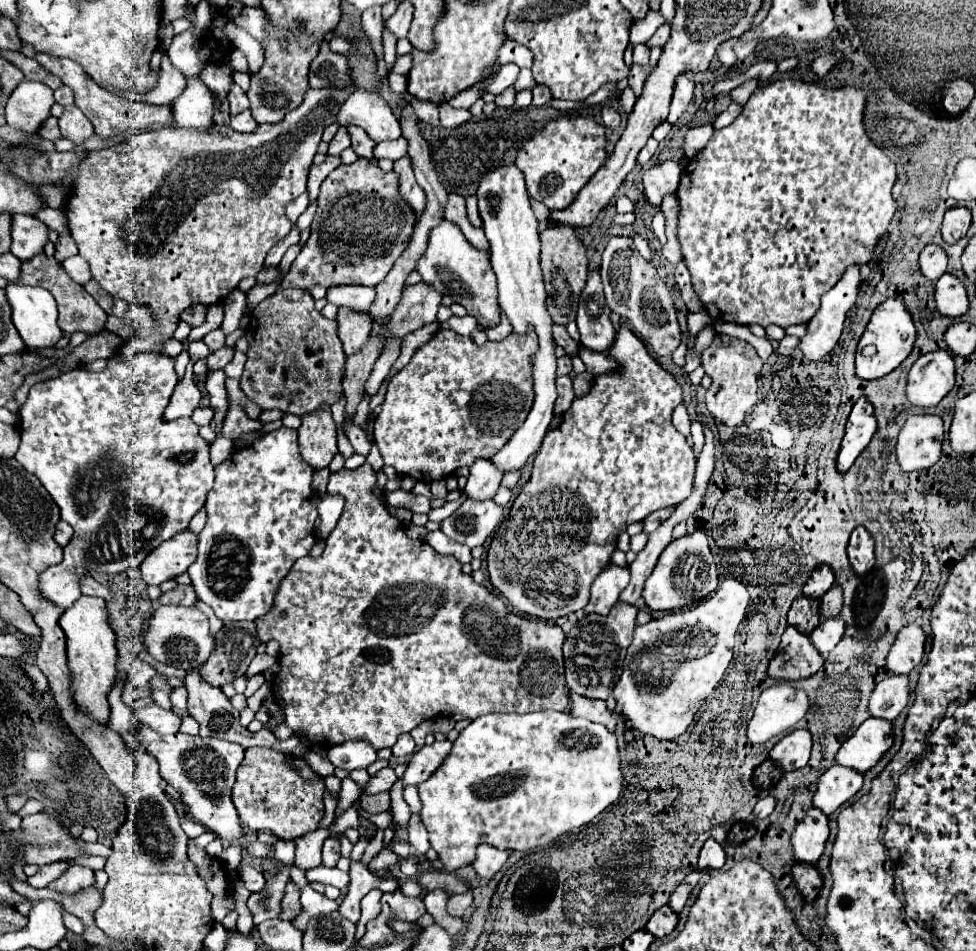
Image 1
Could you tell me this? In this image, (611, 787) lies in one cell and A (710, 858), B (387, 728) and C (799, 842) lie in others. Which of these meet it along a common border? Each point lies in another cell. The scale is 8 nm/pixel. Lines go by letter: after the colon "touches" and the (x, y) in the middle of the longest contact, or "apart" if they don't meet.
A: apart
B: touches (500, 712)
C: apart

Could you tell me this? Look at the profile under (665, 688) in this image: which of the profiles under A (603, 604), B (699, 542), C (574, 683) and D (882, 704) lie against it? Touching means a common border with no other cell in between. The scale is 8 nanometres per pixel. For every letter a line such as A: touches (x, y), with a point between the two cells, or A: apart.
A: apart
B: touches (694, 603)
C: touches (624, 659)
D: apart

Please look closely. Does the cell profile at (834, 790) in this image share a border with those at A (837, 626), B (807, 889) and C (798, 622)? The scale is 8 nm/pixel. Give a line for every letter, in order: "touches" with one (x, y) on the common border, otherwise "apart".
A: apart
B: apart
C: apart

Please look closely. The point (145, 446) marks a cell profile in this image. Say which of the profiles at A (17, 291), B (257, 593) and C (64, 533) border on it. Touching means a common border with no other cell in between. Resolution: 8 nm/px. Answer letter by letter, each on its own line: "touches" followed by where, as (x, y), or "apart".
A: apart
B: touches (212, 486)
C: touches (72, 530)

